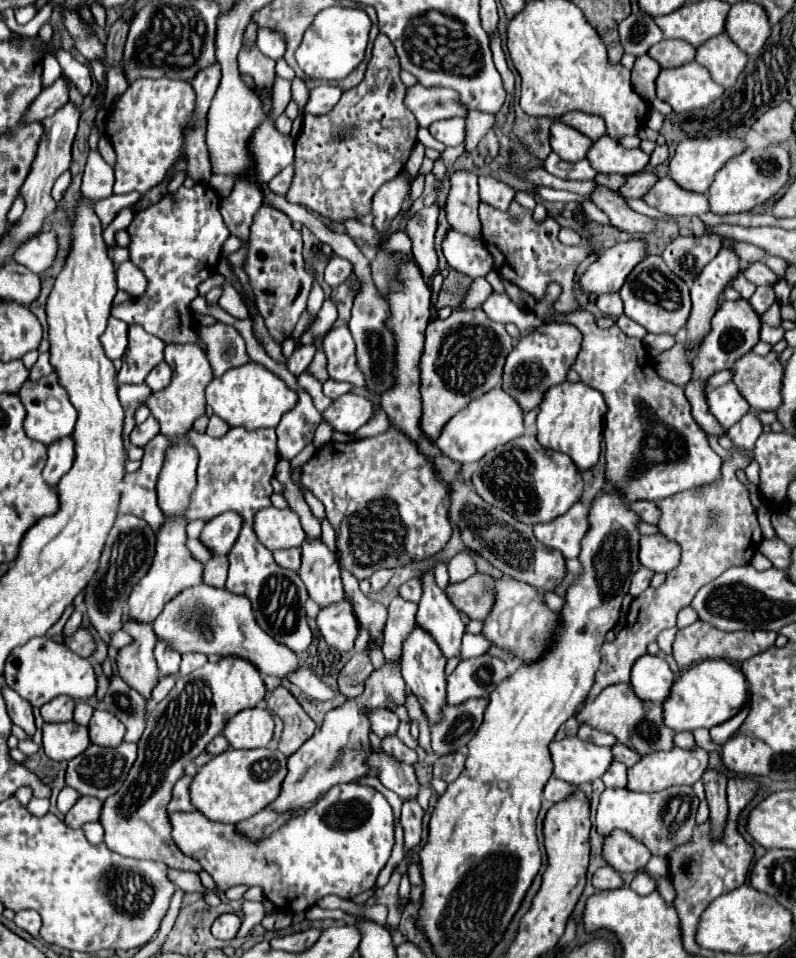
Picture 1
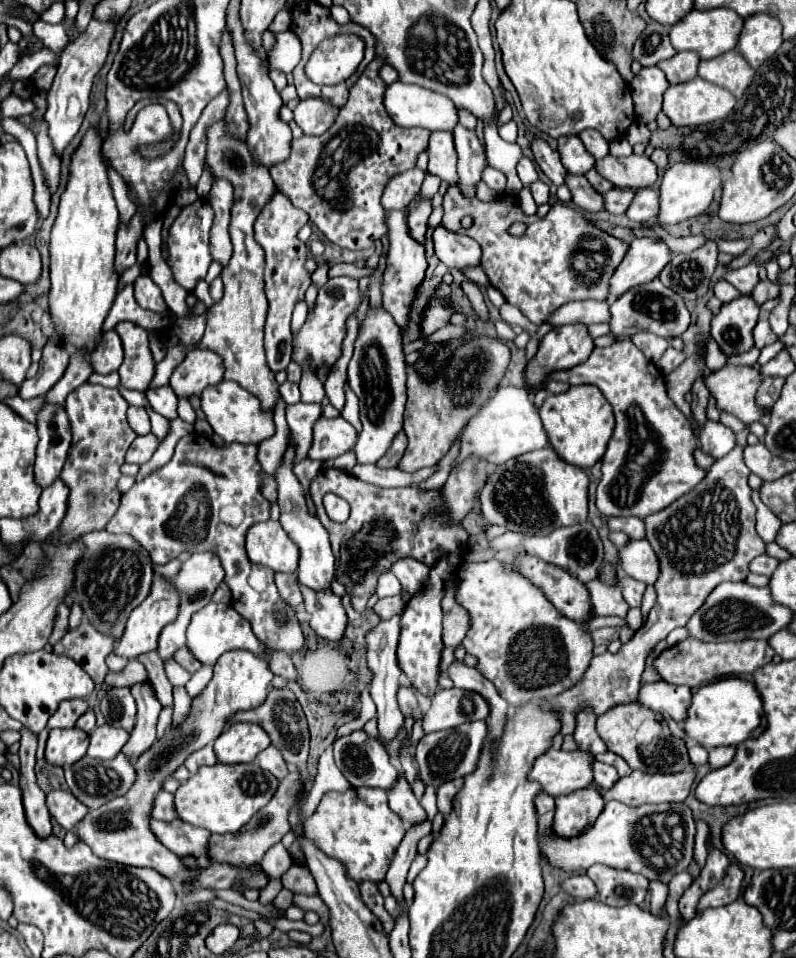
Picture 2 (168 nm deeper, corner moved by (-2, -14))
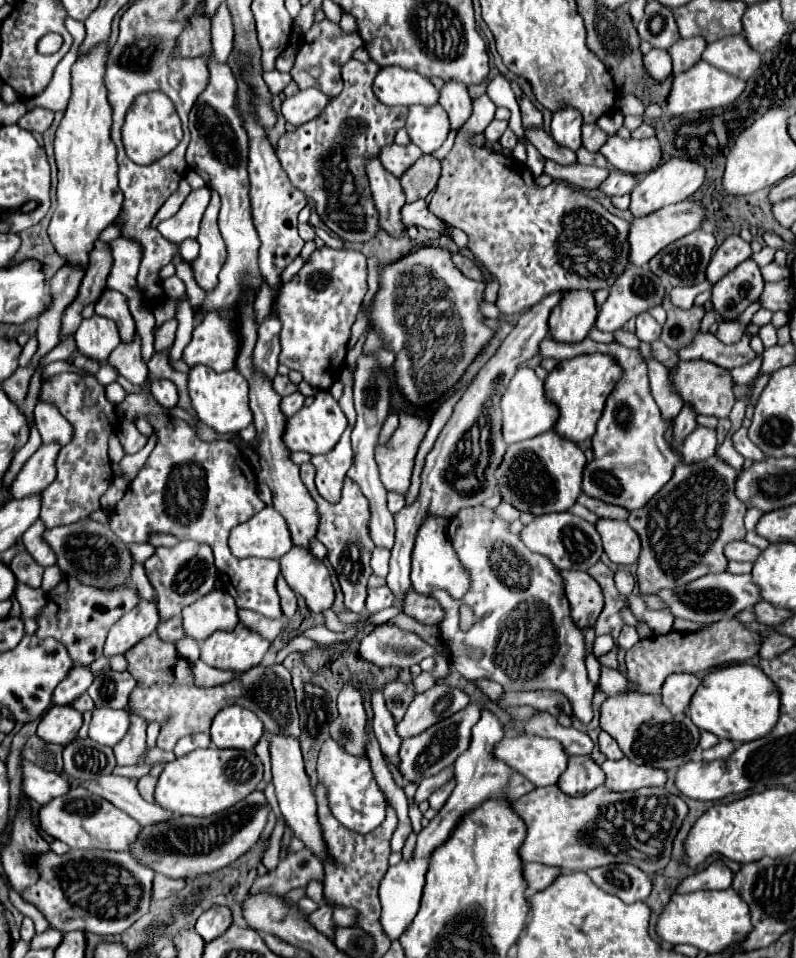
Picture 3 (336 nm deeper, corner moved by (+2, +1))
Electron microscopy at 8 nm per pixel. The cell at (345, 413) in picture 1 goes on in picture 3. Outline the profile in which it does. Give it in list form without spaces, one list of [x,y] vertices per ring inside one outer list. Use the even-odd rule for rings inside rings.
[[[317,392],[313,404],[303,406],[297,414],[287,418],[283,440],[285,440],[285,446],[289,450],[301,450],[301,452],[307,452],[311,456],[313,454],[325,454],[337,444],[337,440],[341,438],[345,428],[347,428],[347,418],[341,412],[337,400],[329,392]]]

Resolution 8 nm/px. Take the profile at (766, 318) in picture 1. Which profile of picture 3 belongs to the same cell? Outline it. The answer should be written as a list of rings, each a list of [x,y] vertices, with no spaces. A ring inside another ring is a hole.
[[[723,322],[719,324],[719,330],[715,332],[715,336],[723,342],[723,344],[735,344],[737,340],[741,340],[743,330],[747,328],[747,324],[737,324],[737,322]]]

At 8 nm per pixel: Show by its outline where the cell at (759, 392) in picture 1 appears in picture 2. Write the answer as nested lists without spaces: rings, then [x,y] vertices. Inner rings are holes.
[[[727,363],[717,373],[705,375],[705,383],[717,399],[717,407],[735,413],[741,421],[753,423],[769,415],[769,409],[757,403],[757,387],[761,385],[761,373],[749,365]]]

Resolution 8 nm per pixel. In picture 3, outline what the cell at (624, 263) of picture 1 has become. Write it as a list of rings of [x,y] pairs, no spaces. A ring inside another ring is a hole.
[[[683,200],[673,206],[665,206],[645,218],[635,218],[631,222],[631,232],[629,232],[631,264],[635,264],[635,266],[647,264],[659,250],[669,246],[673,240],[683,238],[685,234],[691,234],[693,230],[701,228],[705,218],[707,218],[707,208],[701,202],[693,202],[693,200]]]

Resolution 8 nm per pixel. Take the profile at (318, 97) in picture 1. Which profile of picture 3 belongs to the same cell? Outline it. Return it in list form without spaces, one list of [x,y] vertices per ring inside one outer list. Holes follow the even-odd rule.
[[[307,88],[307,90],[301,90],[295,96],[287,98],[281,106],[281,114],[289,124],[301,126],[301,124],[317,118],[319,112],[327,106],[327,102],[329,102],[329,98],[321,90]]]

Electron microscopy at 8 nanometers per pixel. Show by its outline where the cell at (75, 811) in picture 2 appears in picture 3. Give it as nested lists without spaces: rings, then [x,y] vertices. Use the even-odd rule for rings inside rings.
[[[21,762],[21,790],[25,796],[37,804],[47,804],[49,800],[69,792],[69,782],[55,772],[47,772],[33,762]]]

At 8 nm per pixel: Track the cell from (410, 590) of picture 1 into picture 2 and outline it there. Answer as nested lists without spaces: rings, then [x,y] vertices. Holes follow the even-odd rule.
[[[395,595],[395,597],[385,597],[385,599],[379,599],[377,605],[373,607],[375,613],[381,617],[381,619],[391,619],[393,615],[397,615],[397,611],[405,611],[407,603],[401,595]]]

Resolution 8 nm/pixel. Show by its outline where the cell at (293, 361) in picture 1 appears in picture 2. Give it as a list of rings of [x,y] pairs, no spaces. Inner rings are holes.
[[[285,381],[283,385],[279,385],[279,391],[281,391],[281,397],[283,397],[289,405],[299,401],[299,385],[297,385],[297,383]]]

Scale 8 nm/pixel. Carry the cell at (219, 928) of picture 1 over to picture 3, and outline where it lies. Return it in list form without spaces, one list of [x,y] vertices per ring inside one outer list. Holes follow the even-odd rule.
[[[215,906],[199,916],[195,930],[205,942],[211,942],[213,938],[221,936],[229,926],[231,926],[231,910],[227,906]]]

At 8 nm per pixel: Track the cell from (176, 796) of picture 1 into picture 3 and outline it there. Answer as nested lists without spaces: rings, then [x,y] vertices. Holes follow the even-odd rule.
[[[145,774],[143,778],[139,778],[137,782],[137,788],[139,788],[139,794],[143,796],[143,800],[147,802],[153,802],[153,792],[155,792],[155,784],[157,784],[157,778]]]

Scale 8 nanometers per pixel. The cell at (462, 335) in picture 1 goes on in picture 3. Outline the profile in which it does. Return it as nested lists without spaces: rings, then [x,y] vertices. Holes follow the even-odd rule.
[[[405,410],[399,414],[399,428],[387,444],[375,448],[375,462],[379,466],[381,482],[389,492],[405,494],[409,490],[413,460],[427,428],[429,422],[425,418]]]

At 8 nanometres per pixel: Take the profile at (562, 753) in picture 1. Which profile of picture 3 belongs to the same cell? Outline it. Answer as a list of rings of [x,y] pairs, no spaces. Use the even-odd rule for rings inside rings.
[[[515,736],[503,738],[493,748],[493,756],[535,786],[557,784],[557,778],[567,768],[567,754],[553,738],[541,736]]]

